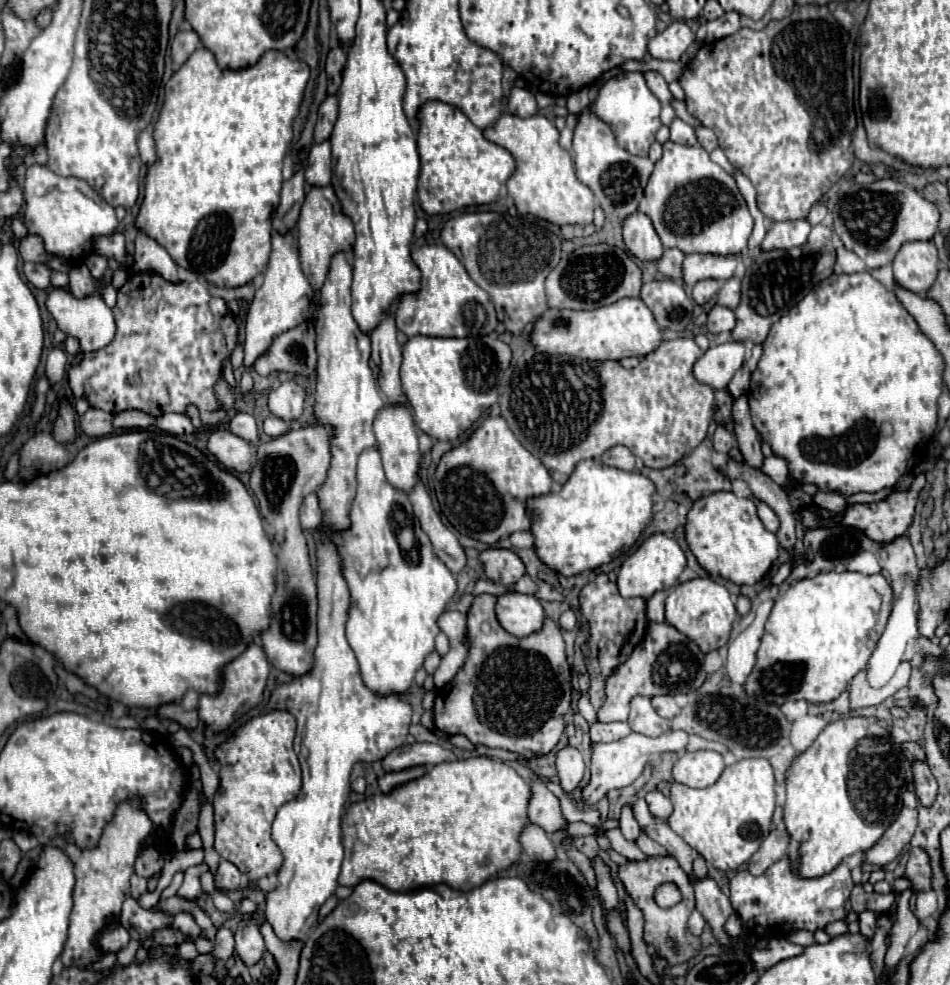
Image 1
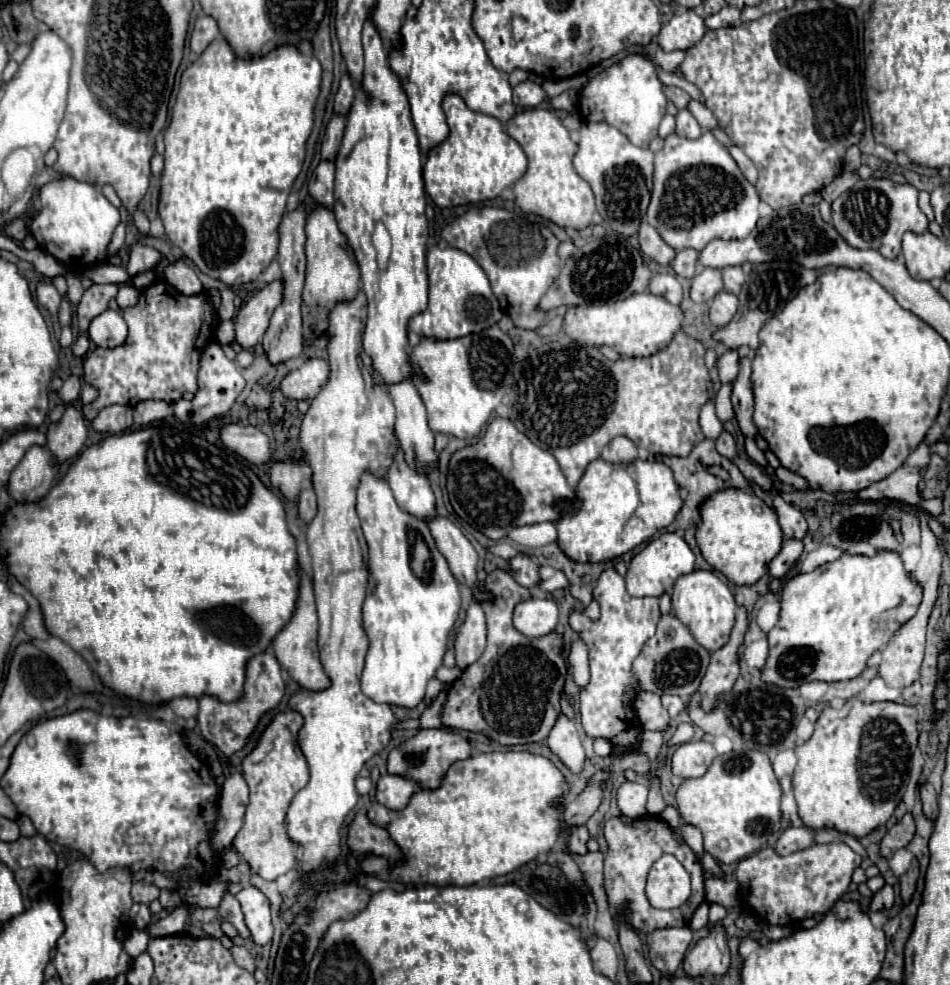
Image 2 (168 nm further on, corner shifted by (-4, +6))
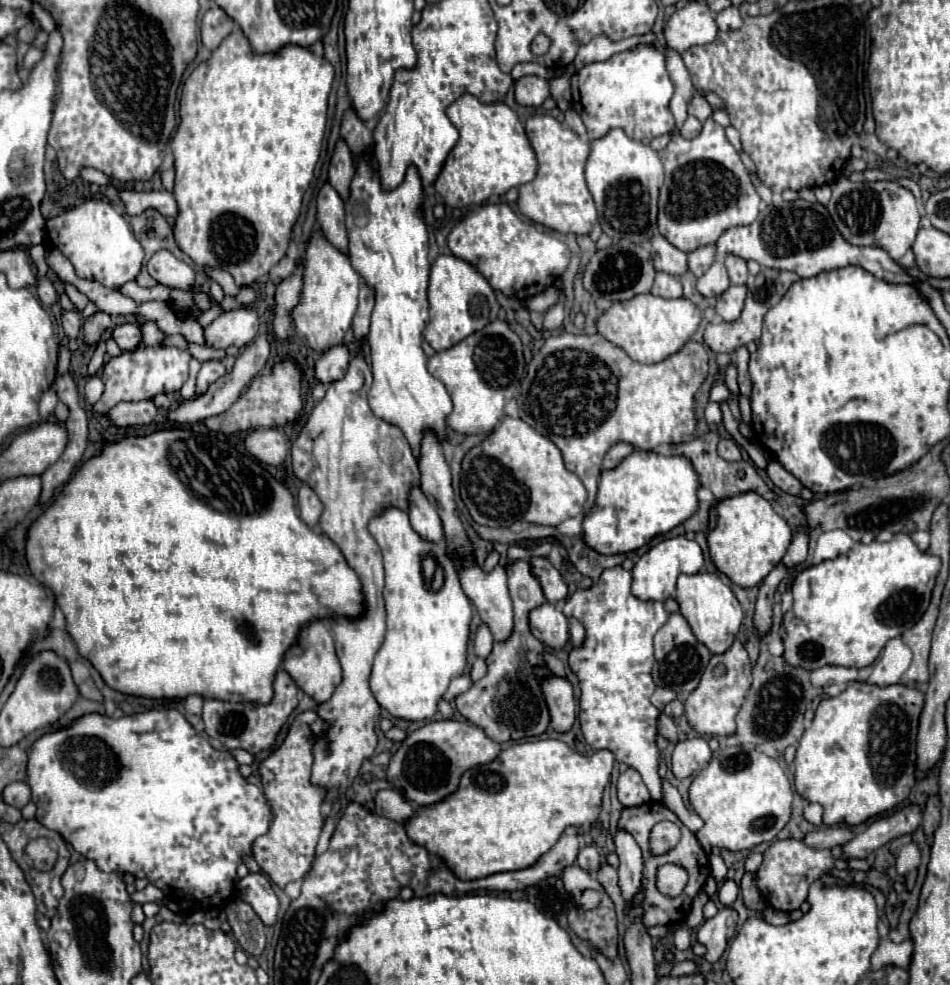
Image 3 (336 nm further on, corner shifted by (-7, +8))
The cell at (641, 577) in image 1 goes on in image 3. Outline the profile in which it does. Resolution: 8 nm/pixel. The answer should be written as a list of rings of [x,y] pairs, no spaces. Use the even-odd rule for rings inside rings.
[[[677,536],[659,542],[657,546],[653,546],[649,552],[645,552],[639,562],[633,568],[633,594],[639,600],[659,600],[665,602],[667,598],[671,598],[675,594],[675,582],[677,576],[683,574],[697,574],[703,568],[703,552],[699,548],[699,544],[693,539],[685,536]]]

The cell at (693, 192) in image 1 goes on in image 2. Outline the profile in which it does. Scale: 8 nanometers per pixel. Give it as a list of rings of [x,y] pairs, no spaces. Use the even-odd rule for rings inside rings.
[[[710,132],[696,140],[670,134],[654,160],[654,188],[646,220],[676,252],[682,248],[702,250],[716,238],[746,238],[758,222],[758,194]]]

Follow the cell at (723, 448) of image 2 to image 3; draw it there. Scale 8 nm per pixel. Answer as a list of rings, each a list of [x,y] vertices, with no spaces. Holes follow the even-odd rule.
[[[725,438],[719,442],[719,456],[729,460],[729,462],[739,462],[741,460],[741,452],[739,452],[739,446],[731,440],[731,438]]]

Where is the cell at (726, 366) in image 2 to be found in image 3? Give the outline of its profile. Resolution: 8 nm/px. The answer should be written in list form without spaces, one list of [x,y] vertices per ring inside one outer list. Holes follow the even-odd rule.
[[[731,364],[727,370],[725,370],[725,386],[731,390],[731,394],[739,394],[739,388],[737,388],[737,370],[735,366]]]

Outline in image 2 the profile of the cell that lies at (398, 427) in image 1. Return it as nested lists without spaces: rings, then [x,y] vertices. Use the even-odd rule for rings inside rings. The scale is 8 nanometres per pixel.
[[[398,448],[394,454],[394,462],[388,470],[388,484],[398,500],[400,508],[406,508],[412,516],[426,520],[426,516],[434,516],[434,492],[430,488],[428,478],[424,472],[410,468],[406,464],[404,452]]]

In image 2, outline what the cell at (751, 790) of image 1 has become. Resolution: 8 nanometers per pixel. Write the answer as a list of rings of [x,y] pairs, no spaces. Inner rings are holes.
[[[758,750],[718,756],[706,776],[684,780],[676,792],[678,812],[684,824],[700,828],[704,850],[722,864],[740,862],[772,844],[772,832],[776,838],[780,830],[780,798],[782,790],[774,776],[770,758]],[[722,840],[728,842],[726,850],[718,848]]]

